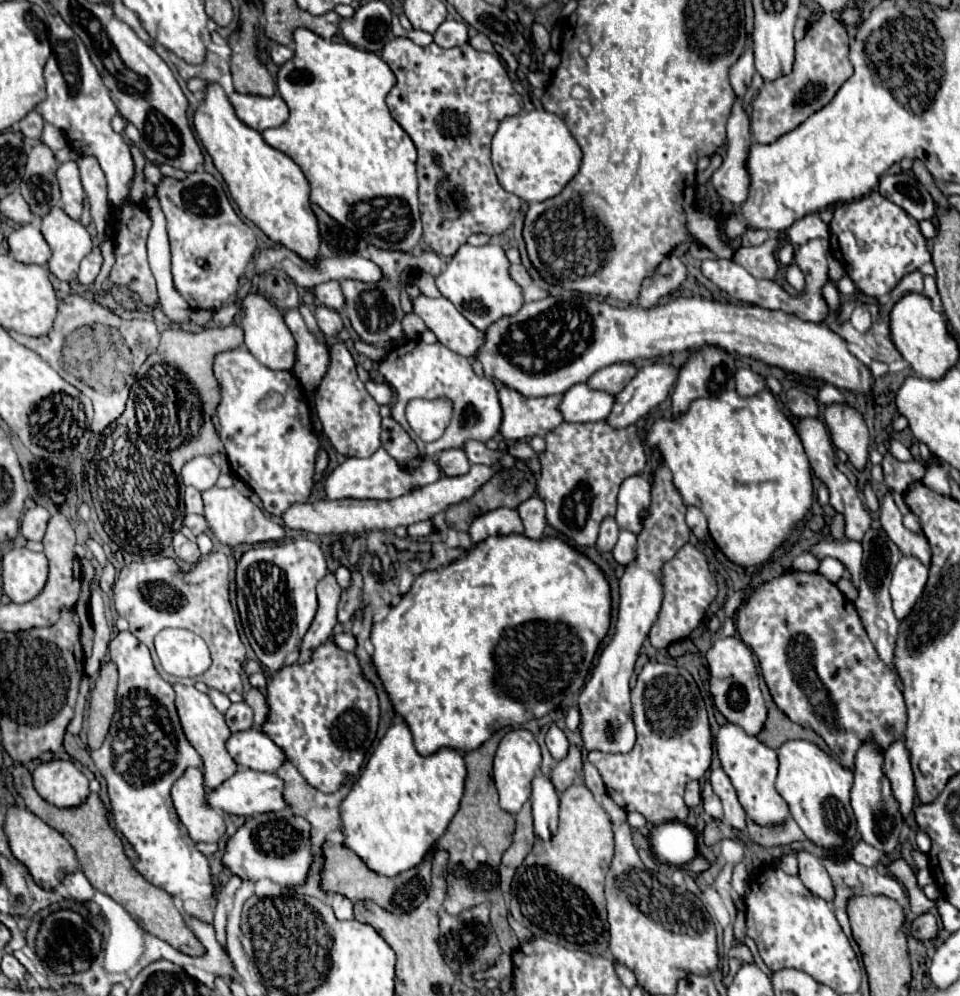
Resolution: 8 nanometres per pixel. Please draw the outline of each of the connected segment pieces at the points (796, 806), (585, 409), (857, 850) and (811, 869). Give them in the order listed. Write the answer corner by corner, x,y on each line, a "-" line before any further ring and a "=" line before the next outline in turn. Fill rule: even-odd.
787,741
779,747
777,753
777,791
787,801
791,817
797,821
809,841
837,855
837,849
845,843
845,839
853,839
857,835
857,821
849,805
853,773
847,767
839,765
833,755
821,751
811,741
=
585,383
573,385
563,393
559,411
567,423
587,423
603,421
613,405
613,395
603,391
591,391
=
859,841
853,849
851,849
851,857
865,865
865,867
875,867
881,861
881,853
875,847
869,847
865,841
=
797,851
795,857
799,861
799,877
805,883
805,887
811,893
815,893
817,897
821,897
821,899
825,899
825,901
831,903
835,891
833,891
831,877
825,871
823,863
815,855
811,855
807,851

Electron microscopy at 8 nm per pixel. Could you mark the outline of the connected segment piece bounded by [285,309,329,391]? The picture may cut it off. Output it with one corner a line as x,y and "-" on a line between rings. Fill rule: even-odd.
289,309
285,313
285,325
295,337
293,375
301,381
305,391
311,391
321,383
329,367
329,349
325,345
319,345
307,331
299,309

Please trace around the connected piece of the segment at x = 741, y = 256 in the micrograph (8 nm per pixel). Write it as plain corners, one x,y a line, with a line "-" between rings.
767,241
759,247
741,247
735,251
733,261
745,267
757,279
773,279
777,273
777,259
773,243

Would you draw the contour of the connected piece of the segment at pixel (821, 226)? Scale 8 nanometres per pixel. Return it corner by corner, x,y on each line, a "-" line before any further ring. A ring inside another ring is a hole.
808,214
793,223
793,227
787,231
787,239
793,245
803,245
811,239
829,239
829,225
821,221
818,214

